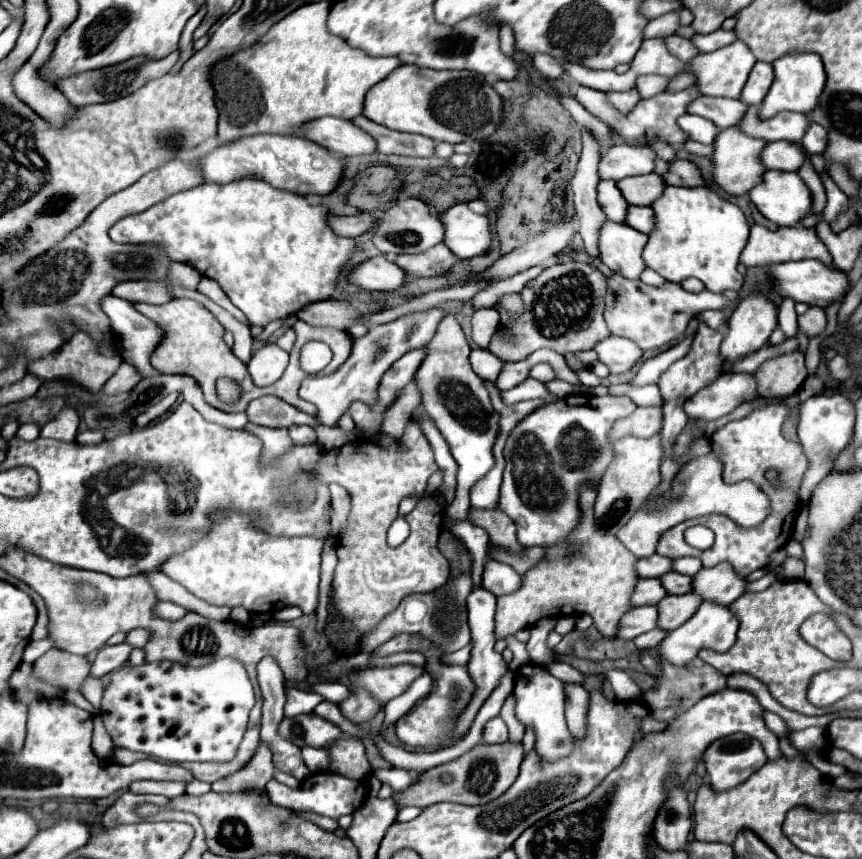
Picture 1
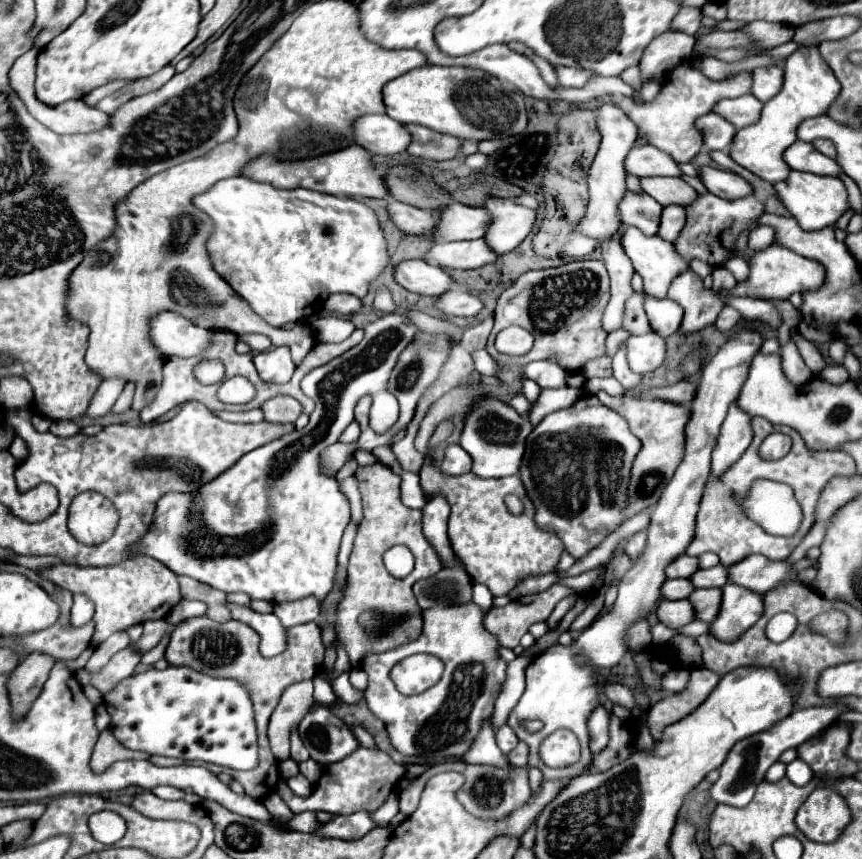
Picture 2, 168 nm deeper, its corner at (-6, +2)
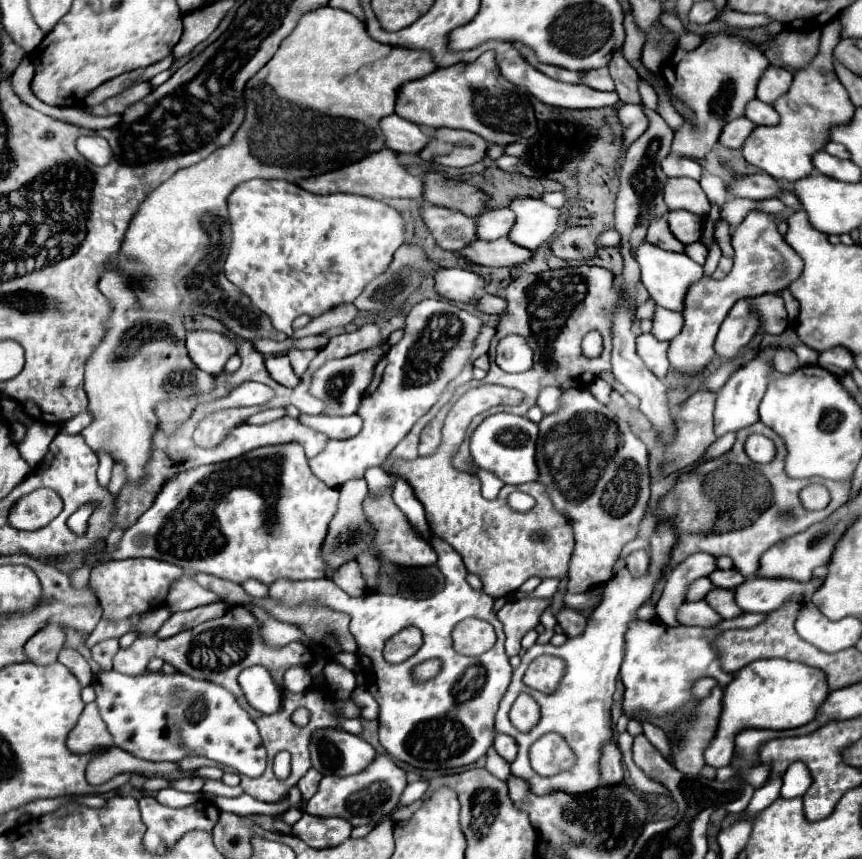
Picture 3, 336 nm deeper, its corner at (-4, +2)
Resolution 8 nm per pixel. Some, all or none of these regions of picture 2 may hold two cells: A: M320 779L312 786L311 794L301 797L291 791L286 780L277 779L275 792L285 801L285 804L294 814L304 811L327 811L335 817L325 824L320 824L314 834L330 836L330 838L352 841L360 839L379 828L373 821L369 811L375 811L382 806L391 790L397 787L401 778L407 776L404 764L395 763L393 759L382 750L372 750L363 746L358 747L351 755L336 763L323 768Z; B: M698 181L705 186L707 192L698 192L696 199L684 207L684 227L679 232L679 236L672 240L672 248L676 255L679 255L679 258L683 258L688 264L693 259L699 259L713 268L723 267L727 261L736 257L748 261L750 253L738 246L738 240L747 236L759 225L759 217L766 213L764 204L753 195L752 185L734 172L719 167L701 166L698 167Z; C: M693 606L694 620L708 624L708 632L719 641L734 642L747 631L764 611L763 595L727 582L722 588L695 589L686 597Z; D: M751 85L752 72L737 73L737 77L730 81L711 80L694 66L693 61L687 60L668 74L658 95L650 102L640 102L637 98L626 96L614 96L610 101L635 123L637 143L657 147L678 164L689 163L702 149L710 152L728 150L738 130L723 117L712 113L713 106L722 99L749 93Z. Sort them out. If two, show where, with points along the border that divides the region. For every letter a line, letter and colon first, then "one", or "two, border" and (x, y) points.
A: two, border (368, 811), (364, 809), (357, 810), (349, 814), (338, 814), (335, 816)
B: two, border (707, 192), (724, 198), (738, 198), (746, 194), (752, 194)
C: two, border (722, 588), (715, 616), (708, 624)
D: two, border (711, 112), (706, 112), (694, 121), (694, 126), (701, 134), (703, 148)

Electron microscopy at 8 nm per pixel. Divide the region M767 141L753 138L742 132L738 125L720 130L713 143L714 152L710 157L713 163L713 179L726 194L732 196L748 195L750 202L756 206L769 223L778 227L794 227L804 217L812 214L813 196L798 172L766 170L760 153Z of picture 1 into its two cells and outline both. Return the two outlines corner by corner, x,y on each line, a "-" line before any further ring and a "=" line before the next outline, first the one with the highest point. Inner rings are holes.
738,125
720,130
713,143
714,152
710,157
713,163
713,179
726,194
732,196
745,196
749,194
750,189
759,185
763,181
763,175
766,172
765,166
761,161
760,153
767,145
767,141
760,138
753,138
748,133
742,132
=
766,170
762,183
750,189
748,197
768,222
778,227
794,227
812,214
813,196
798,172

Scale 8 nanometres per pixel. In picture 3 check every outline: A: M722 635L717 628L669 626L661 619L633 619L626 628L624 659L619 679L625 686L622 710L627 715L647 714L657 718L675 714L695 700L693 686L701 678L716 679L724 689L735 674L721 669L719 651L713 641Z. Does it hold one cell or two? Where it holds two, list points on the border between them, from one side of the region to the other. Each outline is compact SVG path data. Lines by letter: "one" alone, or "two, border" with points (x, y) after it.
A: one

